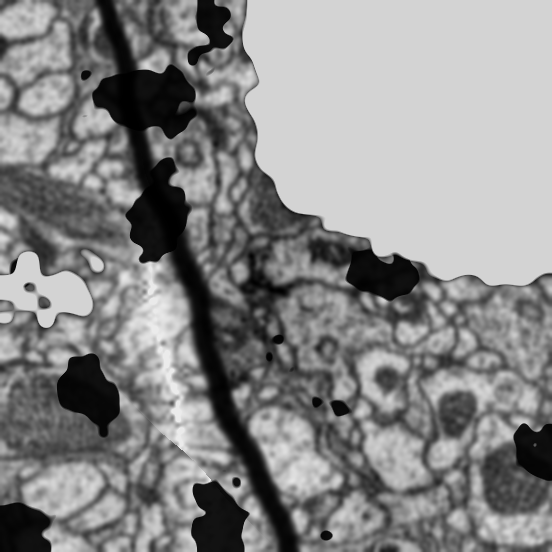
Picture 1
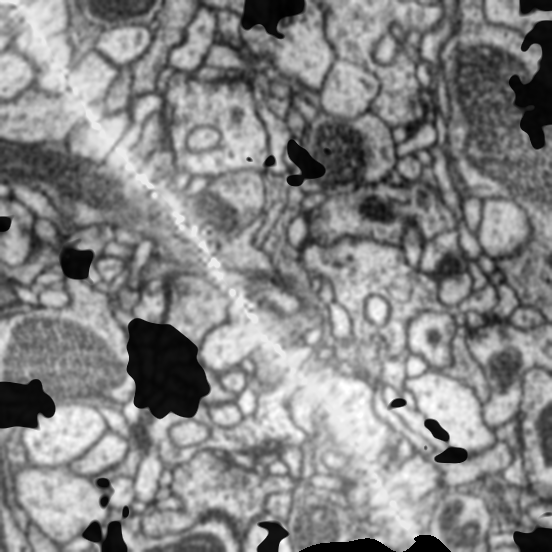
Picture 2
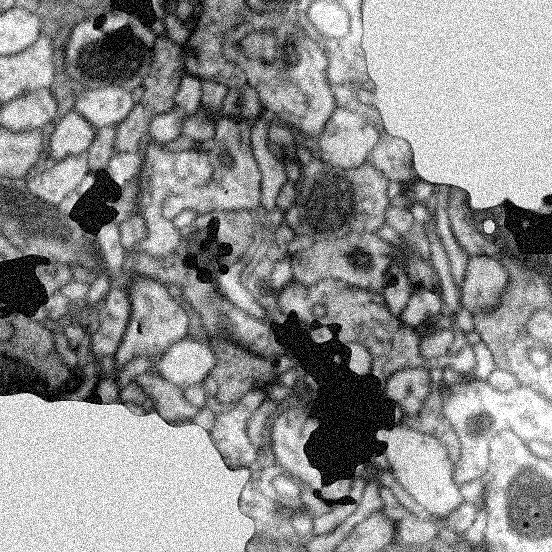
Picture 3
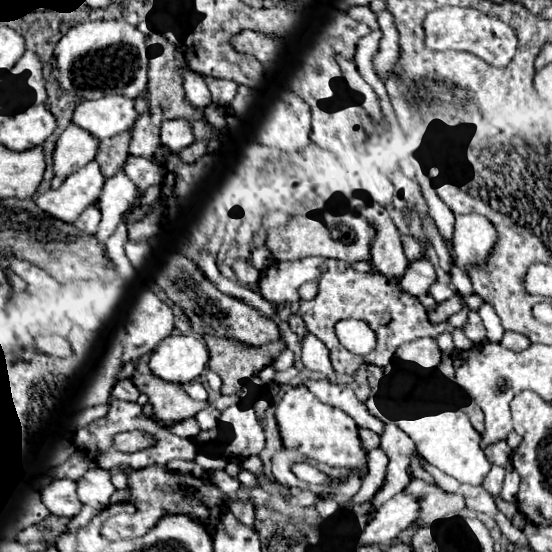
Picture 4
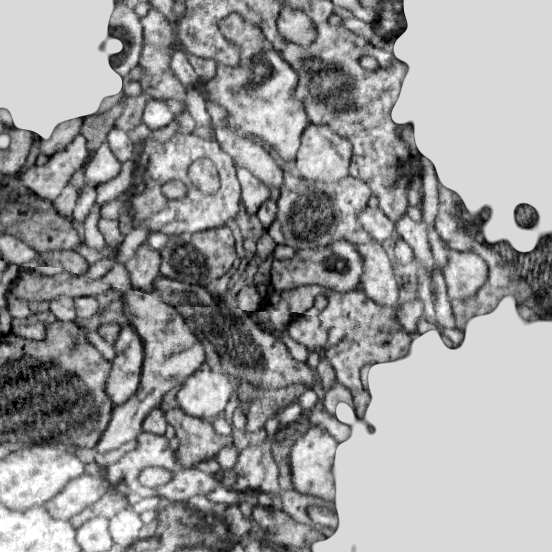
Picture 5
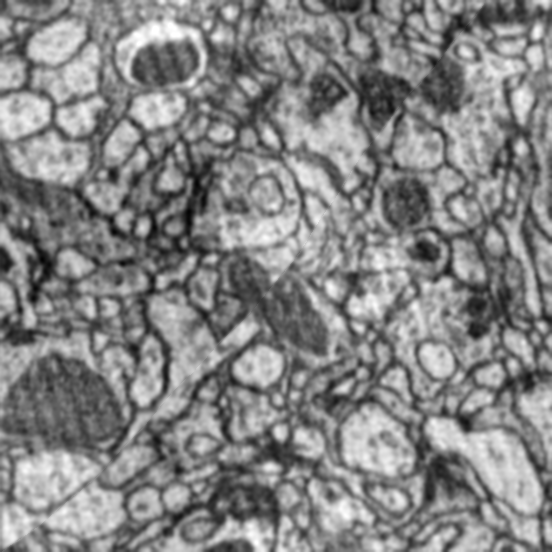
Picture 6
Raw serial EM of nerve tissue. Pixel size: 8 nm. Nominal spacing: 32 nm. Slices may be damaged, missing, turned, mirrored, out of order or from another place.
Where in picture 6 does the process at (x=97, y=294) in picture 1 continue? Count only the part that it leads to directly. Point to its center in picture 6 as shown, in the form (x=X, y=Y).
(x=110, y=308)

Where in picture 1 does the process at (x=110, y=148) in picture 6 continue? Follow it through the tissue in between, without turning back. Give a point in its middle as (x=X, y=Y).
(x=97, y=117)

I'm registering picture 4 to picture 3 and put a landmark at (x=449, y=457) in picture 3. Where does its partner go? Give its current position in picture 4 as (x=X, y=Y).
(x=470, y=424)

